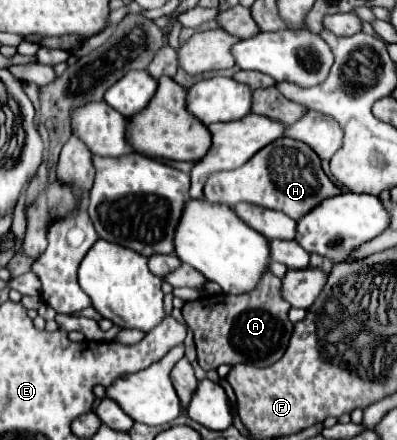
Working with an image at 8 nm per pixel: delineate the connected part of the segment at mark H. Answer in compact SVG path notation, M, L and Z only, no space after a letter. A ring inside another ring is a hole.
M287 137L269 143L269 147L261 149L261 153L255 153L239 169L215 173L205 183L205 199L211 203L225 203L233 207L241 201L247 201L267 209L283 211L295 221L303 217L303 213L309 213L323 199L339 195L341 191L343 189L339 189L321 169L317 153L313 153L309 145Z

